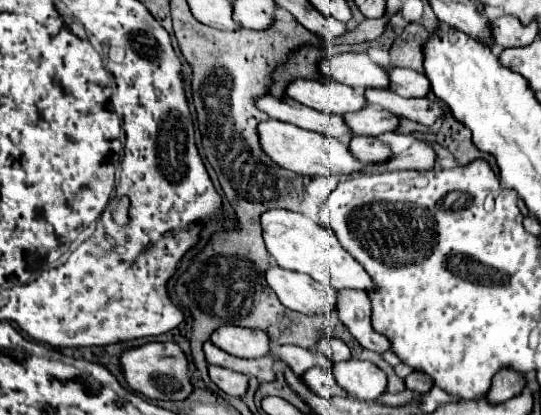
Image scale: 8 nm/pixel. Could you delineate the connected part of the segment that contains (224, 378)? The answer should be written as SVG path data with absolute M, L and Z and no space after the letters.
M209 365L209 375L213 379L213 383L225 391L227 395L235 395L235 397L243 397L247 393L249 387L249 377L225 367L217 367L217 365Z

